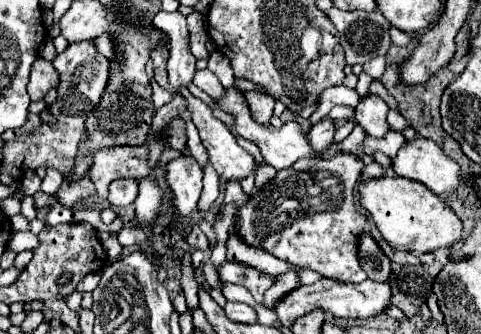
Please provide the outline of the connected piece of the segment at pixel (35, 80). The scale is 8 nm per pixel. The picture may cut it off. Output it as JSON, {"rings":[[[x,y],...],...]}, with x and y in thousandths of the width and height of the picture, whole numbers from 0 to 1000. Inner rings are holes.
{"rings":[[[79,171],[67,189],[67,219],[62,219],[62,249],[58,249],[62,302],[91,296],[100,266],[112,260],[116,249],[121,249],[121,219],[116,219],[108,183],[96,183],[96,177]]]}

